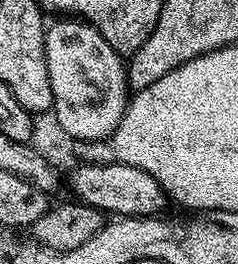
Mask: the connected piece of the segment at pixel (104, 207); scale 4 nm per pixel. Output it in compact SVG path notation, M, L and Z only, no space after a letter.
M85 165L75 166L72 173L72 189L76 192L76 201L90 209L99 209L105 215L121 217L155 217L163 214L170 198L158 179L138 167L129 165Z

